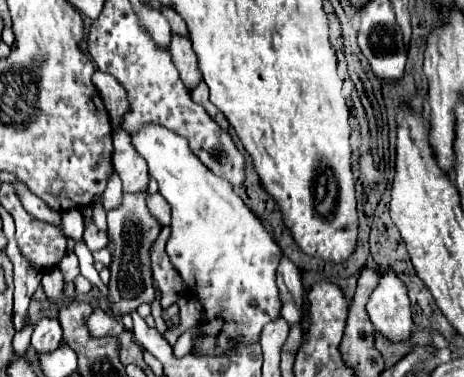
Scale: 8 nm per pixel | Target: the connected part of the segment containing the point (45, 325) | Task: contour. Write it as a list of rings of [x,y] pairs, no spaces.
[[[41,318],[35,324],[33,336],[31,336],[31,346],[39,354],[51,354],[59,348],[61,344],[61,326],[57,318]]]

